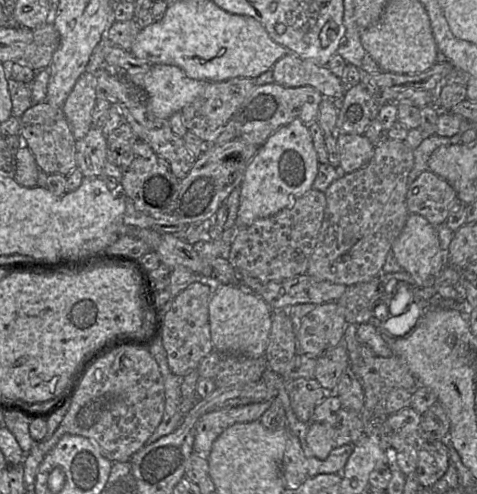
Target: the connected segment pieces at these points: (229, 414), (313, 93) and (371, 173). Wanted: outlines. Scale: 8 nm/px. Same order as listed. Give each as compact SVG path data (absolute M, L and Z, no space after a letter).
M272 401L224 408L201 416L195 426L193 452L208 460L212 445L220 434L235 423L259 420Z
M275 82L255 86L232 117L236 125L237 137L261 147L271 134L295 119L305 124L317 121L322 98L322 94L312 86L285 88Z
M386 140L359 170L346 173L324 192L326 207L317 243L306 275L333 284L351 286L382 272L387 254L402 231L408 215L406 193L414 155L404 141Z

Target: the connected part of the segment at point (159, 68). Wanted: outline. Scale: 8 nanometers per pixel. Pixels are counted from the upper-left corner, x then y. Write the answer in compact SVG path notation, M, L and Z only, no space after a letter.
M153 64L146 73L126 76L147 93L147 111L159 119L169 119L195 100L208 82L189 78L182 69Z

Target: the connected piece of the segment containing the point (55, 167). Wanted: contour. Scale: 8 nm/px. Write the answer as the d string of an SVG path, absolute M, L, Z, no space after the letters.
M46 100L34 104L19 119L19 136L34 155L39 170L46 174L68 176L77 167L77 141L61 108L50 105Z

